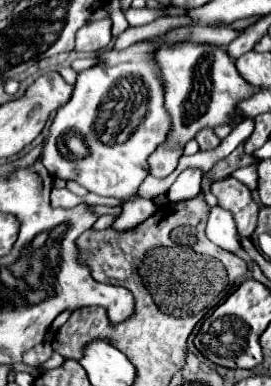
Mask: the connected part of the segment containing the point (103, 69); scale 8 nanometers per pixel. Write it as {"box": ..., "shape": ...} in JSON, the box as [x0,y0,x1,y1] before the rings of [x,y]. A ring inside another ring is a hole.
{"box":[39,41,169,232],"shape":[[[143,41],[123,51],[107,49],[101,53],[101,65],[81,71],[75,91],[69,103],[59,107],[39,155],[43,167],[53,177],[73,179],[97,195],[119,197],[122,213],[111,225],[118,232],[133,231],[155,212],[151,200],[135,197],[137,187],[147,177],[149,153],[169,133],[169,117],[163,109],[163,85],[153,61],[155,49],[155,45]],[[71,135],[85,145],[85,155],[75,155],[67,149]]]}

